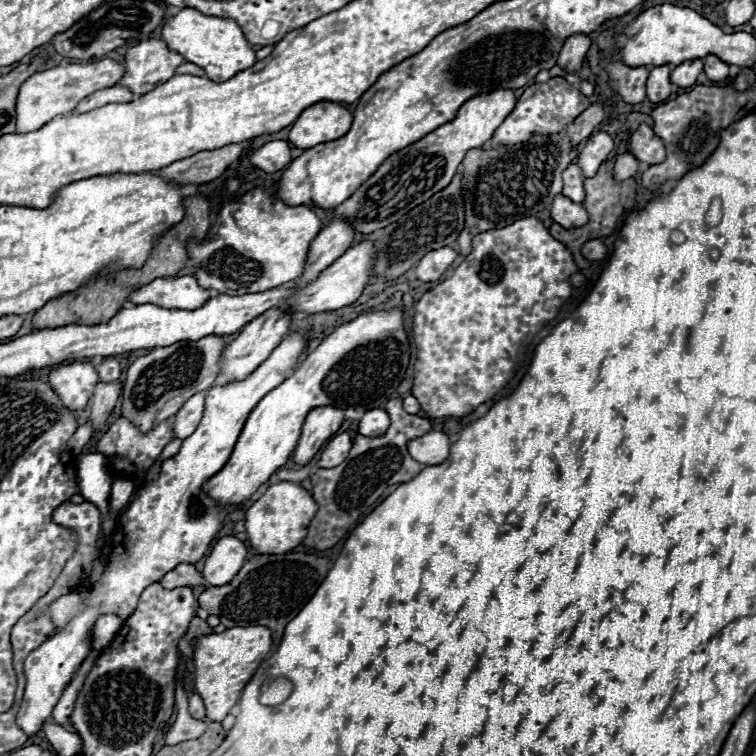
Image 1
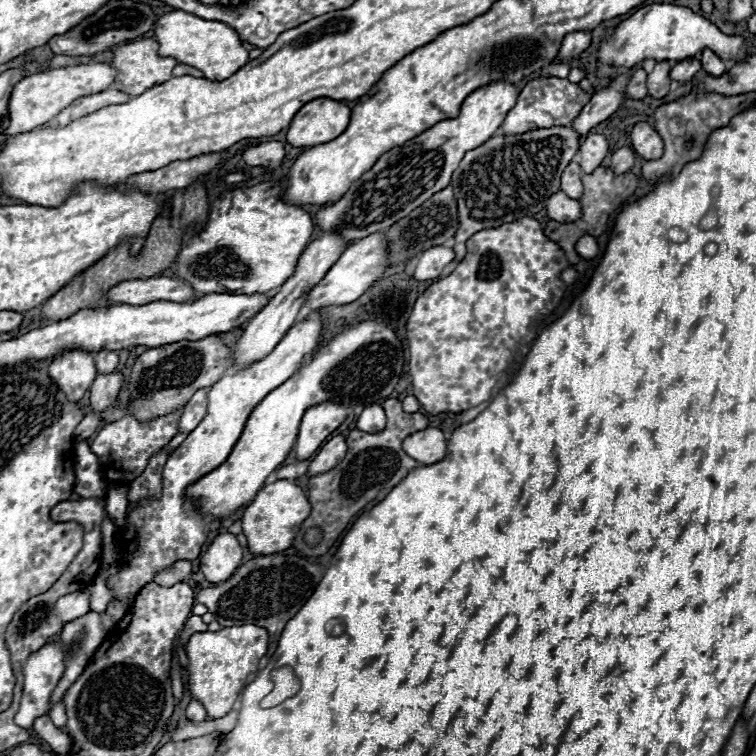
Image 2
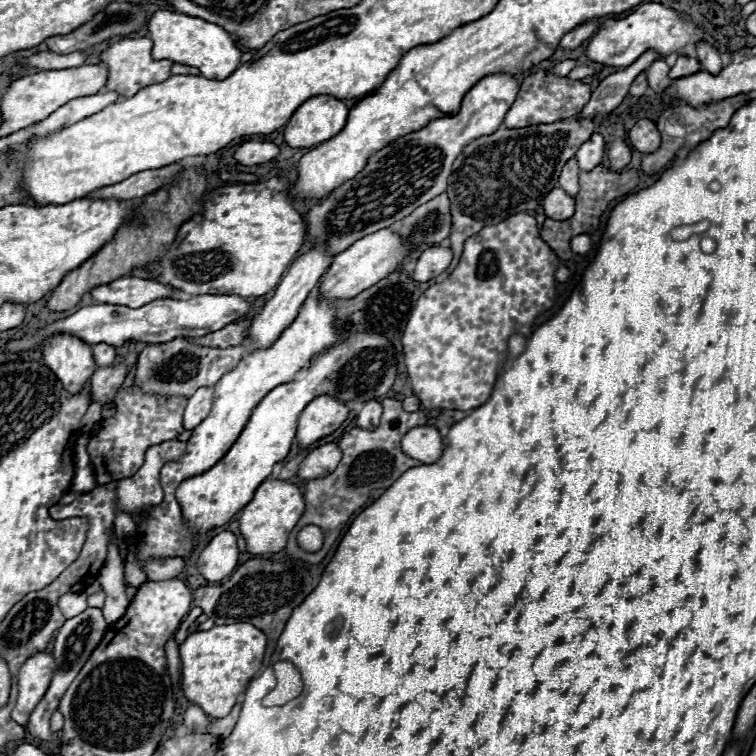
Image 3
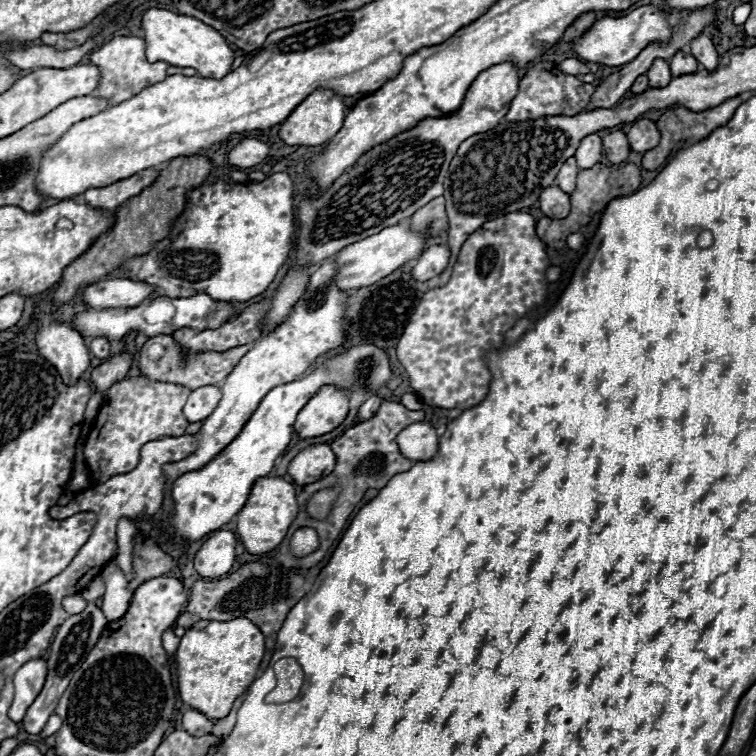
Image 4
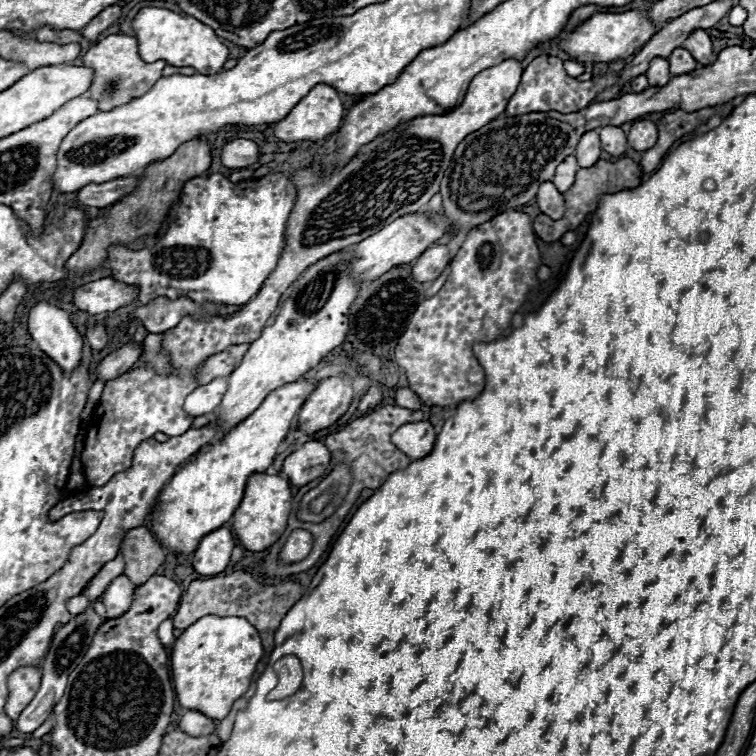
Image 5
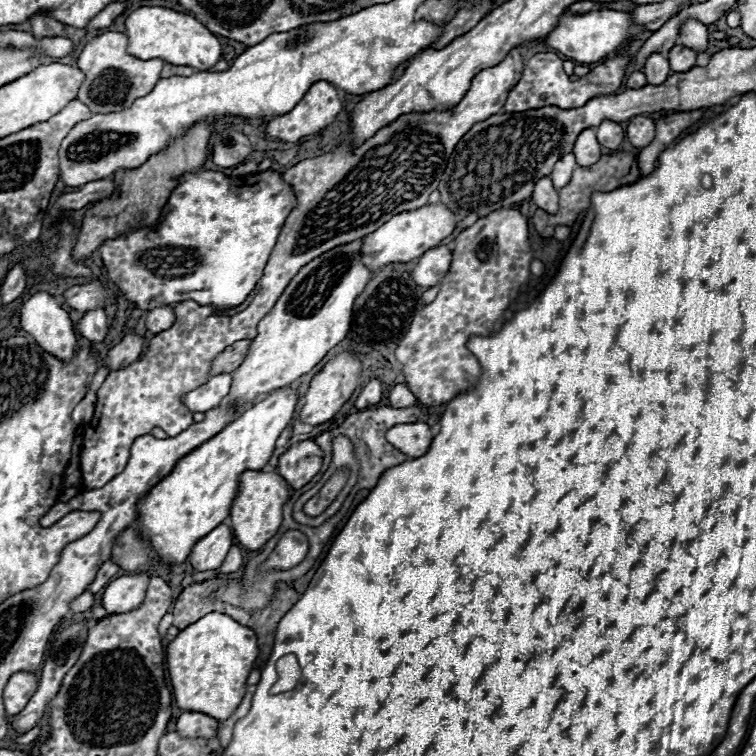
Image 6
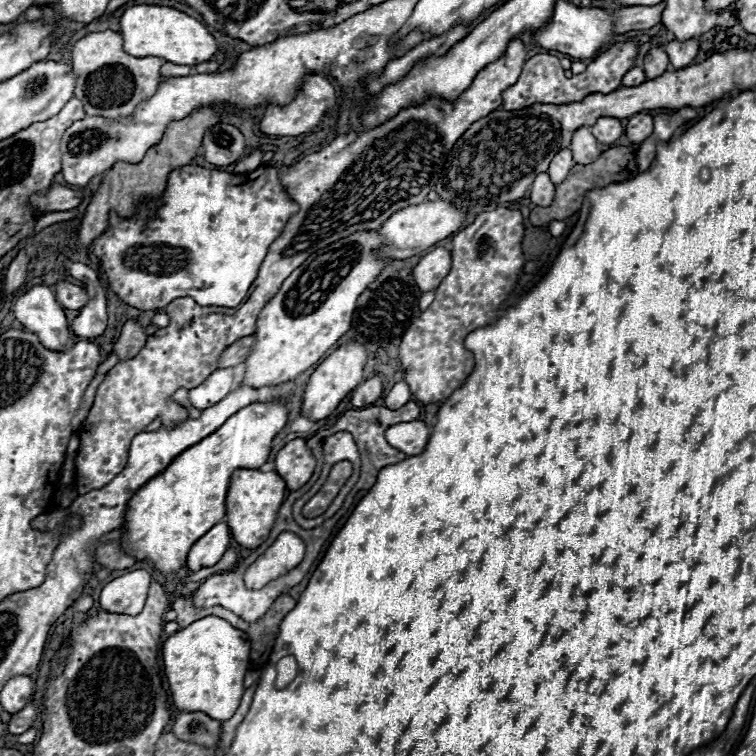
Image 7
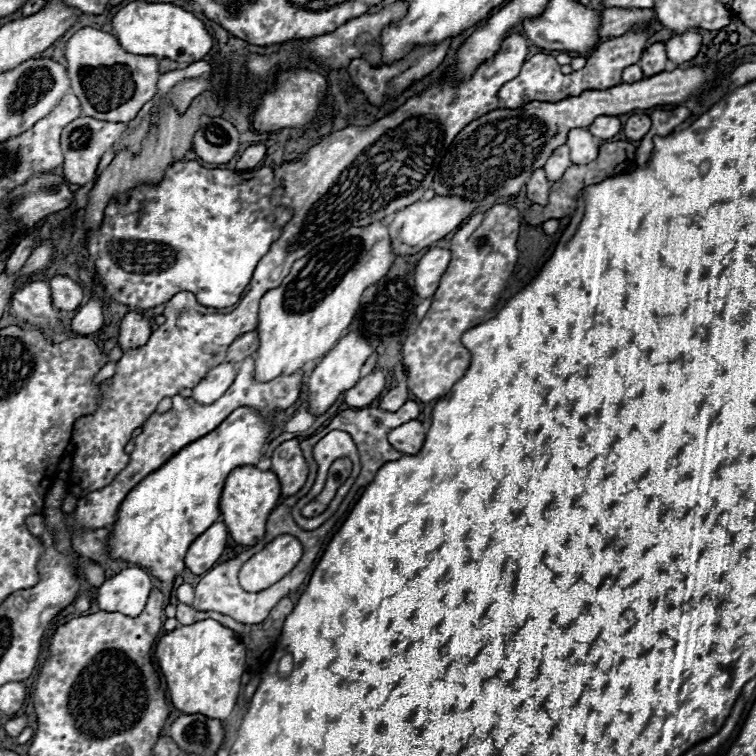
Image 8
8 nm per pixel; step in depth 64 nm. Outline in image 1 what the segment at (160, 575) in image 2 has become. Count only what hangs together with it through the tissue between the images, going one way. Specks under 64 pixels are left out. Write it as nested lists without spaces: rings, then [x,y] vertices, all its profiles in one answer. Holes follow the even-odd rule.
[[[178,564],[174,570],[170,570],[168,574],[164,574],[158,584],[162,588],[180,588],[180,586],[190,586],[196,588],[200,584],[204,584],[204,578],[200,576],[200,572],[192,566],[192,564]]]

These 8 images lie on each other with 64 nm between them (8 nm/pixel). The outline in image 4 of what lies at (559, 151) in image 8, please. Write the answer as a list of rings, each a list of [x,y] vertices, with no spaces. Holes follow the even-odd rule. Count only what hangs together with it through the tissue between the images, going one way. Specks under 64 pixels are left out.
[[[568,158],[564,164],[562,164],[562,168],[560,168],[560,172],[558,172],[558,176],[556,176],[556,186],[562,190],[562,192],[572,192],[572,188],[576,188],[576,176],[578,176],[578,166],[576,166],[576,160],[574,158]]]

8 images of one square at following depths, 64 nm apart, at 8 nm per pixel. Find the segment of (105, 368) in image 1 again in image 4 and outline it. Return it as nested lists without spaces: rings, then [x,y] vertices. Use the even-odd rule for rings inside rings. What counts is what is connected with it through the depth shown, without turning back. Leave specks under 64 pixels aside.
[[[92,338],[92,342],[90,342],[90,352],[92,352],[96,358],[106,360],[106,358],[108,358],[108,352],[110,352],[108,340],[106,340],[106,338]]]

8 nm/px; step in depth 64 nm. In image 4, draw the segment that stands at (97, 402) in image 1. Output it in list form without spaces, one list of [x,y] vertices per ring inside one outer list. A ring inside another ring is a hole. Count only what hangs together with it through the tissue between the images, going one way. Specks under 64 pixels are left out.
[[[122,352],[118,356],[108,358],[100,366],[96,366],[92,370],[92,384],[94,384],[94,388],[104,394],[112,384],[116,384],[116,382],[126,378],[132,362],[134,362],[134,354]]]

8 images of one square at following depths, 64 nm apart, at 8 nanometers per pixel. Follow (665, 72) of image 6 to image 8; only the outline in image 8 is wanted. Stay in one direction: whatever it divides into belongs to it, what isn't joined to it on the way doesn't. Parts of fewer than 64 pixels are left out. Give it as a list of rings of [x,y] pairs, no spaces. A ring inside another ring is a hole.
[[[656,42],[652,46],[648,46],[640,58],[640,66],[644,70],[644,76],[656,76],[660,72],[664,72],[664,64],[666,64],[666,50],[662,42]]]

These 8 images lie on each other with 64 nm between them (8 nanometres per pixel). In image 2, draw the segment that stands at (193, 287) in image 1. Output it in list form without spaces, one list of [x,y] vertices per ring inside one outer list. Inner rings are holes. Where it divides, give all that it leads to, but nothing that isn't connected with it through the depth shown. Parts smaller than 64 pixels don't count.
[[[148,278],[148,280],[124,280],[114,288],[104,292],[104,298],[114,304],[130,304],[144,306],[156,300],[168,302],[188,302],[194,300],[194,292],[190,284],[172,278]]]

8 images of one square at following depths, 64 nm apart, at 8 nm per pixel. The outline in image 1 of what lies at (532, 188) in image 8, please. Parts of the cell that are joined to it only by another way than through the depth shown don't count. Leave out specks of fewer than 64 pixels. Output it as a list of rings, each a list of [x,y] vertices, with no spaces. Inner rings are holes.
[[[558,194],[552,200],[550,216],[552,216],[554,222],[564,224],[564,228],[574,228],[574,226],[580,226],[580,224],[588,222],[588,214],[584,212],[584,206],[572,202],[570,198],[566,198],[562,194]]]

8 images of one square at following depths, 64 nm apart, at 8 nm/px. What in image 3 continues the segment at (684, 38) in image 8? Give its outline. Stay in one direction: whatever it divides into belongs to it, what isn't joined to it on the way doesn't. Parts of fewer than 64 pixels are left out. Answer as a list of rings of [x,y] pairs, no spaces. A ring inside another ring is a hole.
[[[678,56],[676,64],[670,70],[670,78],[684,78],[684,76],[692,76],[700,70],[700,62],[696,58],[688,58],[688,56]]]

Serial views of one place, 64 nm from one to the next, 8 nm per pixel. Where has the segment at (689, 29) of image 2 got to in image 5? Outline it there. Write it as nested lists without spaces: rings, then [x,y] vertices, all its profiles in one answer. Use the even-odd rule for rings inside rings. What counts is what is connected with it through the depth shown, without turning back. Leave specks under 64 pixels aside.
[[[628,10],[622,14],[600,12],[600,14],[590,16],[582,24],[578,24],[572,32],[562,30],[558,36],[558,42],[560,42],[558,46],[578,62],[590,62],[590,64],[614,62],[614,60],[622,60],[634,54],[634,50],[642,48],[654,34],[656,34],[654,24],[646,16],[642,16],[642,12],[638,10]]]

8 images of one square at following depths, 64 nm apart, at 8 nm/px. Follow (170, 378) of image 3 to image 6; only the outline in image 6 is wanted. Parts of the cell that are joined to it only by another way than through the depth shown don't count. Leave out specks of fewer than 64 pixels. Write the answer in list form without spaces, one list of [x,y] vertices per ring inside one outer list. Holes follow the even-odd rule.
[[[238,340],[232,346],[228,346],[224,352],[220,352],[216,356],[216,360],[212,362],[212,372],[210,374],[214,376],[216,372],[232,372],[232,370],[236,370],[244,362],[244,356],[248,354],[250,342],[252,340]]]

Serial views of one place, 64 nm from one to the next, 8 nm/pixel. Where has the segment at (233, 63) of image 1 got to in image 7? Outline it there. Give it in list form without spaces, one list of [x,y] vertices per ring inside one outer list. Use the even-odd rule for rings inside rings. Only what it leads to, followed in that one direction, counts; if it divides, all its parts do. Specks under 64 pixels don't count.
[[[136,4],[124,10],[120,16],[120,34],[124,38],[124,50],[136,58],[156,56],[164,58],[172,64],[196,66],[208,62],[216,52],[216,40],[208,32],[208,28],[196,18],[170,8],[170,6],[152,6],[152,4]]]

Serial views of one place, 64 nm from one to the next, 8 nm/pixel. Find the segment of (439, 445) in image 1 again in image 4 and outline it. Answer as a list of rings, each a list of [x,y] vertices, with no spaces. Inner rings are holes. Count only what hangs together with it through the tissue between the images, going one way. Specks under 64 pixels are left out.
[[[430,422],[410,424],[396,436],[396,442],[400,452],[416,462],[430,460],[438,452],[438,434]]]

